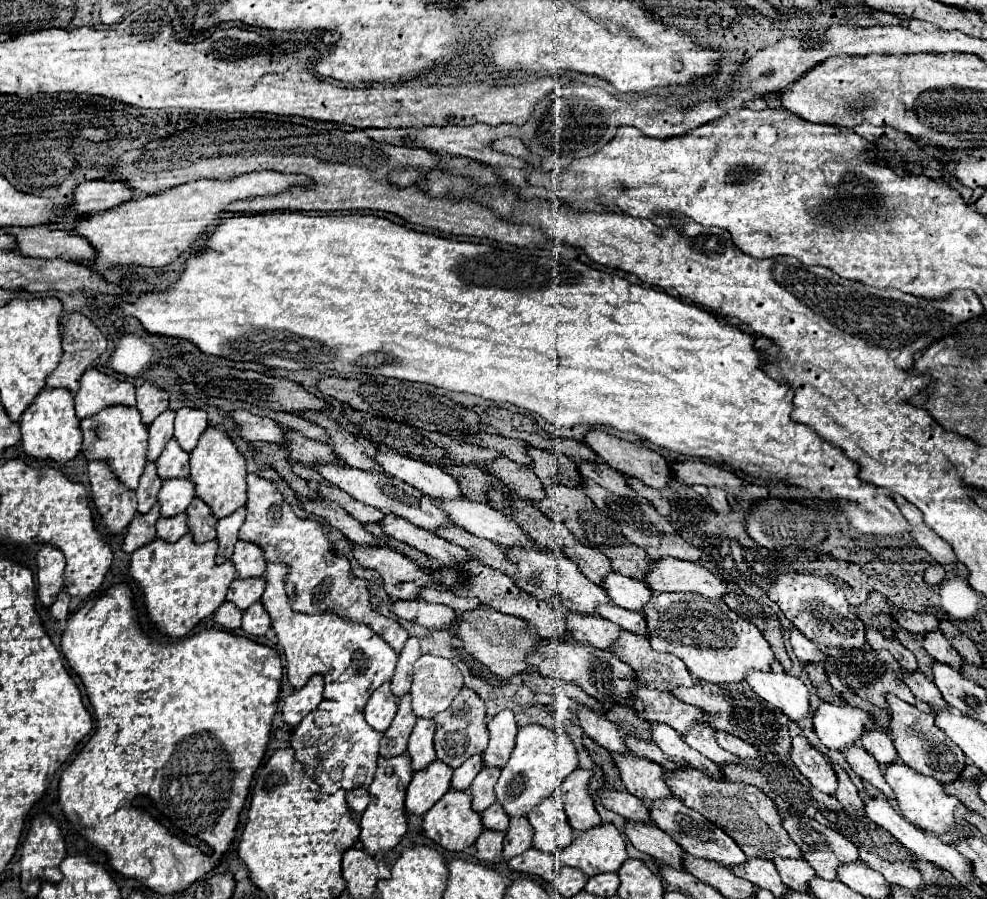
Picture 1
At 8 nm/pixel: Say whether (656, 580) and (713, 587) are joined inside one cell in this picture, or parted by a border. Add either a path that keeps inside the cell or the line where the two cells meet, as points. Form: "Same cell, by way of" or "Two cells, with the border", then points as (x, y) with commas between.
Same cell, by way of (661, 570), (711, 589)

